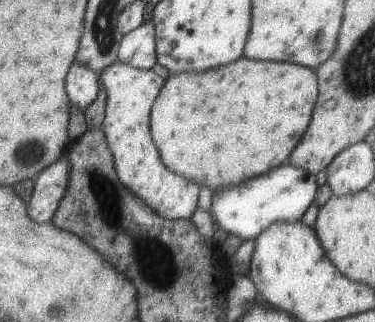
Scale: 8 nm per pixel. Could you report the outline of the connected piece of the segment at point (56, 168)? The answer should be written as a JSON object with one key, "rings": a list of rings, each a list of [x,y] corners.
{"rings":[[[61,157],[33,179],[33,191],[28,201],[28,217],[32,221],[44,223],[51,220],[68,187],[68,175],[69,162]]]}

